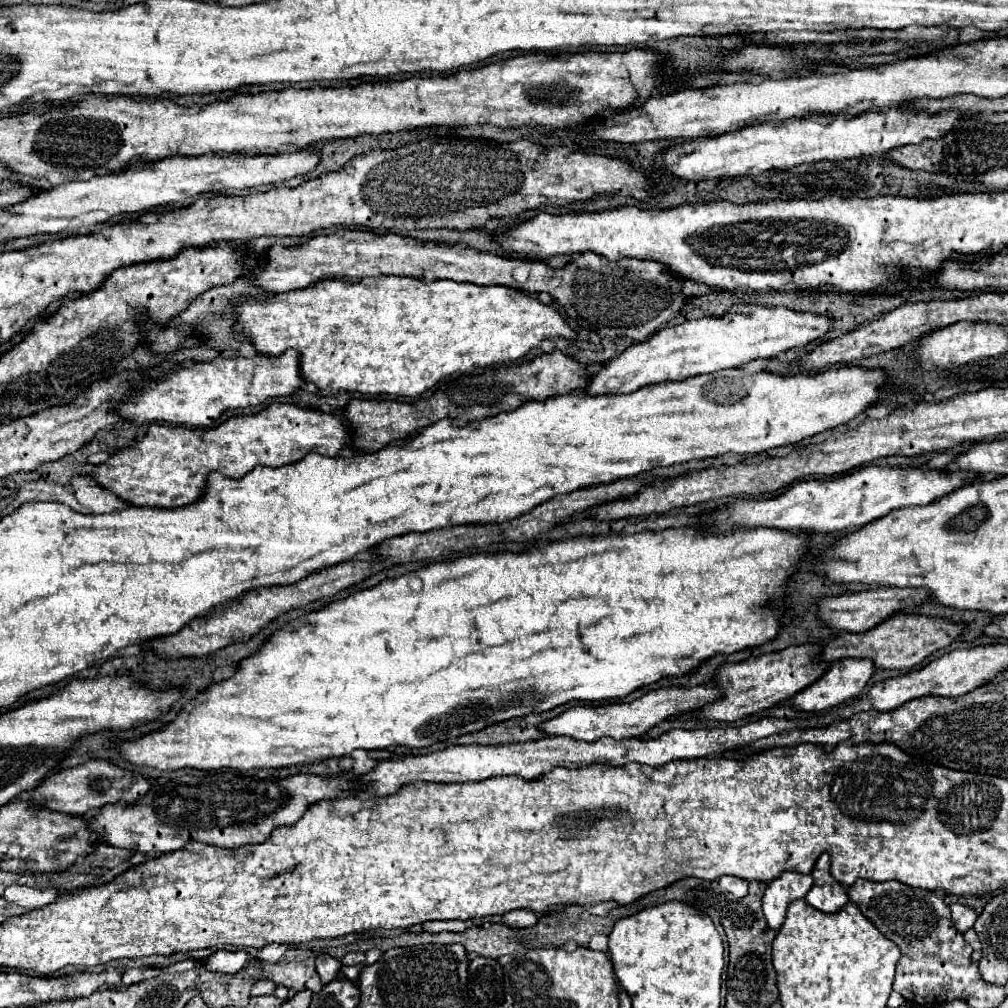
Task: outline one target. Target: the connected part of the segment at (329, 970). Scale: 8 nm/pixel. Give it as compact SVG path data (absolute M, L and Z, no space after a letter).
M319 955L315 959L315 967L317 967L317 973L319 973L323 985L327 985L327 983L331 983L333 979L339 977L341 961L335 959L335 957L331 957L331 955Z

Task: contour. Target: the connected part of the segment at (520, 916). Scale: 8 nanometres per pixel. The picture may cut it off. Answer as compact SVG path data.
M527 909L525 911L509 911L501 923L509 925L509 927L533 927L537 923L537 915L535 915L535 911L527 911Z

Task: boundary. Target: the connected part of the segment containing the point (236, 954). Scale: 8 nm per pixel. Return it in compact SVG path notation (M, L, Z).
M215 951L203 961L203 965L209 971L219 971L219 973L237 973L247 963L249 963L249 955L245 951Z

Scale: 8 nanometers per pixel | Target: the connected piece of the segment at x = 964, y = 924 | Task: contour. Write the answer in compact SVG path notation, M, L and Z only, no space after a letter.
M953 903L951 905L951 919L953 919L953 925L957 927L957 931L965 933L967 929L973 927L977 915L975 915L975 911L971 907L961 905L961 903Z

